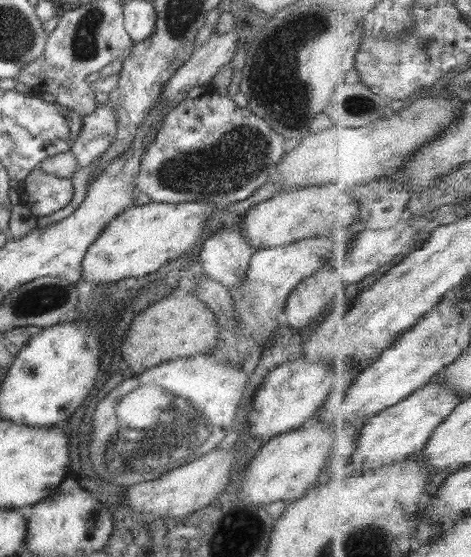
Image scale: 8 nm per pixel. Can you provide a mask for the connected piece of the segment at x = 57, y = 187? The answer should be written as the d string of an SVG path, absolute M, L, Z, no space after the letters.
M38 167L30 170L28 176L18 182L16 190L19 204L40 220L66 206L72 200L73 193L70 179L44 174Z

